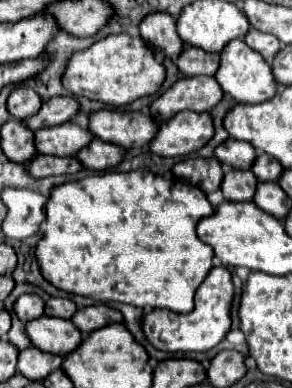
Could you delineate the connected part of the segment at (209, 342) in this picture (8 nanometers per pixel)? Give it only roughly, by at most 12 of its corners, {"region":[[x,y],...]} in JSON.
{"region":[[210,270],[188,314],[154,308],[148,342],[164,352],[206,352],[232,328],[232,276]]}

